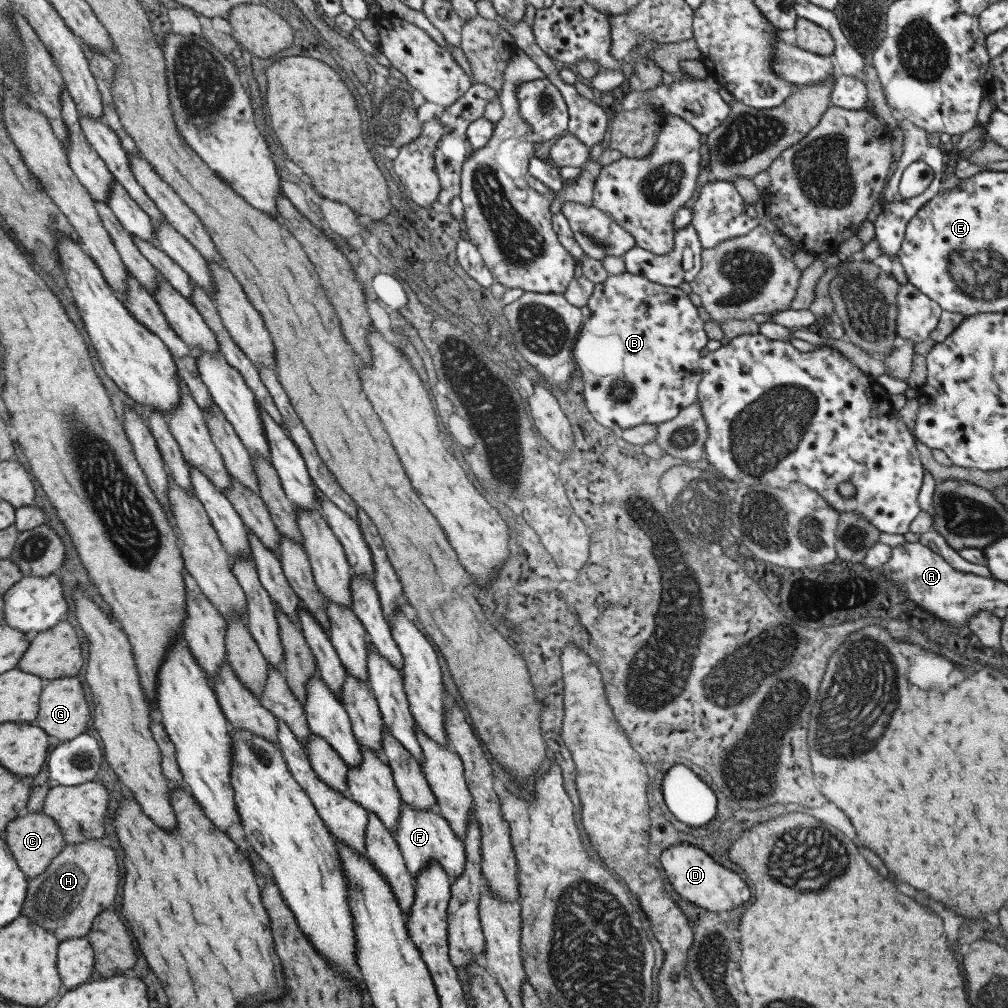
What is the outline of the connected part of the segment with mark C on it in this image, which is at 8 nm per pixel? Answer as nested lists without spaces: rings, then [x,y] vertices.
[[[24,811],[18,818],[11,820],[3,834],[11,853],[17,860],[20,870],[29,878],[42,874],[52,859],[60,854],[66,845],[61,828],[47,814]]]

